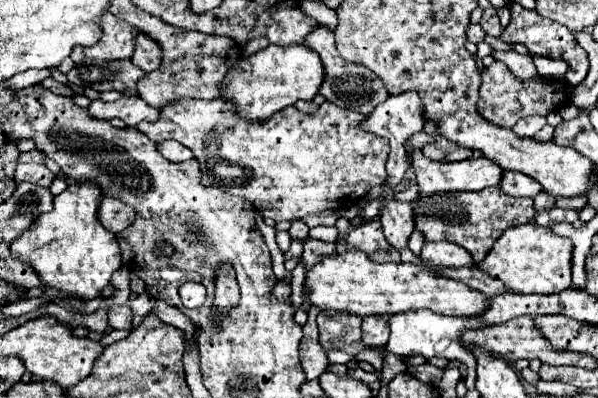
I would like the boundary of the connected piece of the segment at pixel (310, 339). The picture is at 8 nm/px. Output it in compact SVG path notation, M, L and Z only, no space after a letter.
M312 307L308 311L308 321L302 327L304 329L304 337L300 341L300 363L302 363L302 369L306 373L306 379L318 379L328 367L326 349L318 343L316 315L318 315L318 309Z

